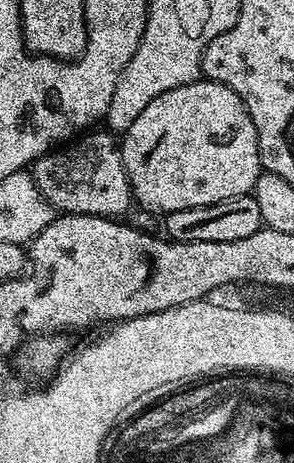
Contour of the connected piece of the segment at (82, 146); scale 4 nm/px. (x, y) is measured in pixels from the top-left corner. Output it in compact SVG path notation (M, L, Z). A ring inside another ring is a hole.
M87 133L61 148L51 149L50 153L41 154L39 158L34 159L33 180L38 186L39 193L55 211L64 214L95 214L101 218L115 220L131 213L132 195L130 181L122 163L122 147L113 133L105 133Z

